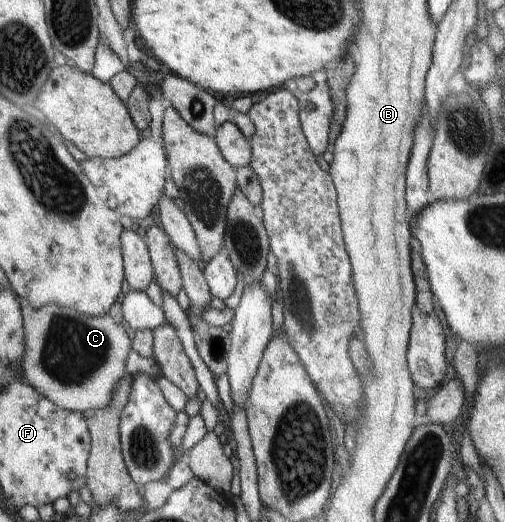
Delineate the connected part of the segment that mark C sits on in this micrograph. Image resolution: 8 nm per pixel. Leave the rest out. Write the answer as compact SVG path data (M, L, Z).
M19 299L21 304L23 328L25 334L25 352L23 358L19 360L17 374L31 384L39 394L49 398L51 402L80 413L87 410L97 410L105 408L111 404L110 395L113 386L127 372L125 363L129 350L131 350L130 330L125 324L115 322L108 314L102 317L84 315L69 307L60 307L56 304L35 309L27 300Z

